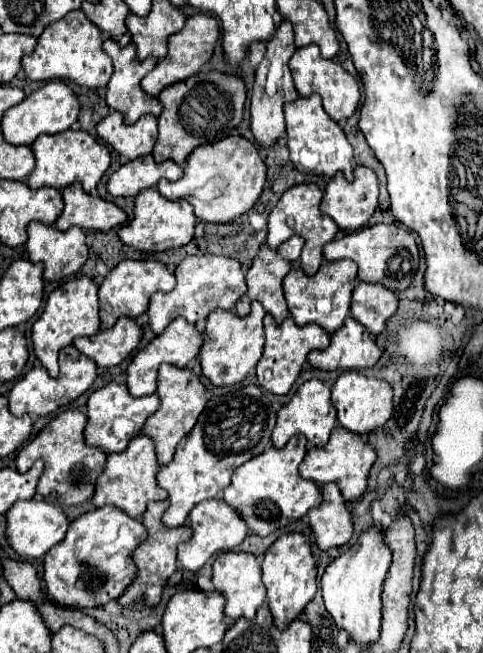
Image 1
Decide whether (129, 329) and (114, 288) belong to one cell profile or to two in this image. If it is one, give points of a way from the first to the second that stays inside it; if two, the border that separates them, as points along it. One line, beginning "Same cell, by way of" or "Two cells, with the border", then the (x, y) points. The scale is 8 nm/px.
Two cells, with the border (102, 329), (113, 328), (113, 326), (115, 326), (115, 324), (117, 323), (117, 320), (122, 317), (129, 317), (135, 319)

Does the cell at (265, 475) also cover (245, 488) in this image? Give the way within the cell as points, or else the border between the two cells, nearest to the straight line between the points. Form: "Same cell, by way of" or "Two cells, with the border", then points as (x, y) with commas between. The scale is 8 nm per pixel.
Same cell, by way of (255, 481)

